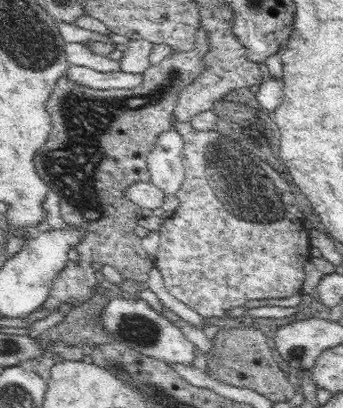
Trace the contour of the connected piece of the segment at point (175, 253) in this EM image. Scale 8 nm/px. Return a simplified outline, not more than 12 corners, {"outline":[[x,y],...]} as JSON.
{"outline":[[172,113],[185,181],[156,267],[202,315],[302,292],[286,179]]}

